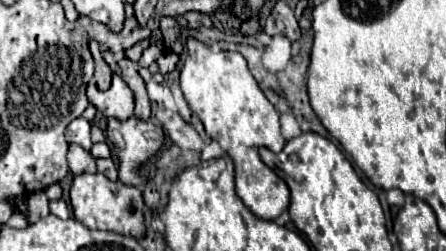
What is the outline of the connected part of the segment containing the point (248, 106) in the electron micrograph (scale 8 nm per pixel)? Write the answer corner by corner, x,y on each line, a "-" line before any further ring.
187,38
187,50
187,60
181,68
181,90
187,104
203,122
205,132
231,156
235,164
235,188
243,204
255,216
275,220
289,206
289,188
257,154
259,146
269,146
273,152
281,152
285,146
275,106
257,86
241,54
229,50
213,52
195,38

